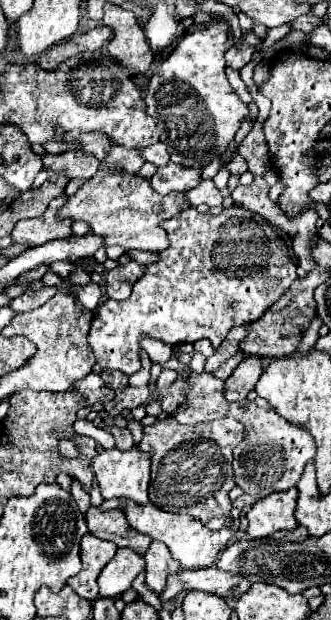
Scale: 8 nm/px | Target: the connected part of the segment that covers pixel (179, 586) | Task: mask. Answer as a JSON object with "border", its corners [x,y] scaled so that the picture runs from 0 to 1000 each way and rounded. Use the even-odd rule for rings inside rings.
{"border":[[[619,915],[595,921],[565,918],[505,927],[505,947],[480,963],[486,969],[511,969],[553,953],[613,953],[662,960],[674,966],[722,966],[752,947],[758,940],[716,924],[686,924],[656,915]]]}

